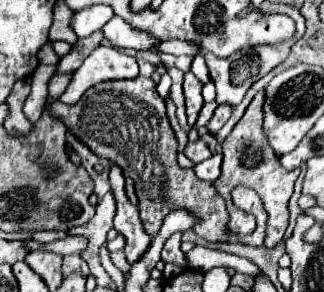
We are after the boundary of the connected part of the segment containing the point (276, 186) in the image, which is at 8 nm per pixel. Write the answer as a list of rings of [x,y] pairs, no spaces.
[[[258,92],[254,96],[254,100],[250,102],[250,106],[246,108],[244,116],[240,118],[240,124],[234,126],[232,134],[224,140],[222,144],[222,154],[224,154],[224,160],[222,160],[222,174],[220,178],[214,182],[218,194],[226,200],[226,208],[228,208],[228,214],[230,214],[230,222],[228,222],[228,232],[234,234],[234,236],[246,236],[246,234],[252,234],[256,224],[254,224],[254,218],[250,214],[246,214],[244,210],[240,210],[234,202],[232,202],[232,190],[236,186],[248,186],[252,190],[256,190],[256,194],[260,194],[262,202],[264,202],[264,208],[268,212],[268,228],[266,228],[266,244],[272,248],[276,246],[282,238],[284,238],[284,232],[288,228],[288,200],[294,192],[294,182],[300,174],[300,170],[284,170],[278,162],[278,156],[274,150],[270,150],[266,138],[264,138],[264,132],[262,132],[262,114],[260,114],[260,106],[264,104],[264,92]]]

